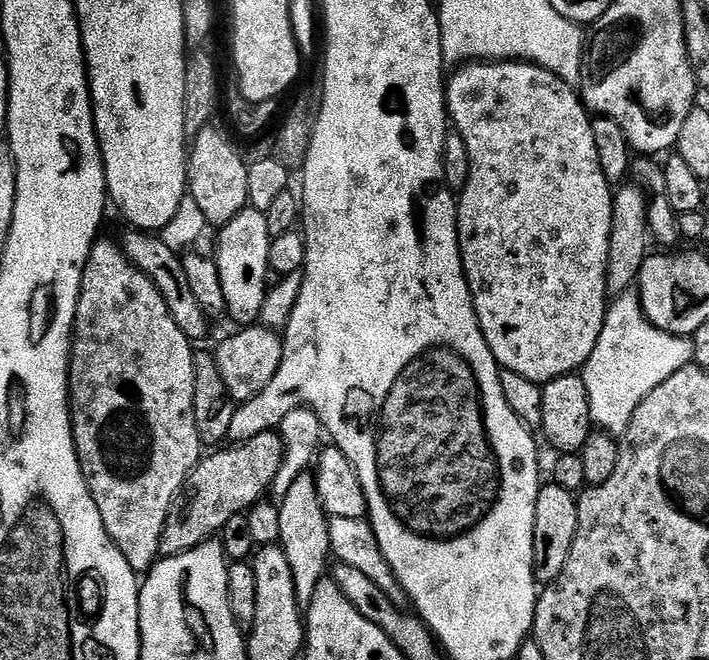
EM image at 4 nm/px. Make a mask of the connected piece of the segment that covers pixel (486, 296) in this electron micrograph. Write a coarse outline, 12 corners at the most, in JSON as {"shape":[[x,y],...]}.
{"shape":[[447,77],[456,225],[501,369],[598,346],[613,185],[577,89]]}

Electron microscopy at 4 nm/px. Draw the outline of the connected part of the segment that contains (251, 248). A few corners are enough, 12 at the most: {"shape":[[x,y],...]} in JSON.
{"shape":[[265,214],[219,229],[214,259],[227,317],[261,314],[270,277]]}

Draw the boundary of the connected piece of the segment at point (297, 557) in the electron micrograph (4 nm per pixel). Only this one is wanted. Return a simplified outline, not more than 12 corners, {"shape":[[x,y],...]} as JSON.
{"shape":[[315,475],[282,499],[279,547],[297,589],[326,578],[329,515]]}

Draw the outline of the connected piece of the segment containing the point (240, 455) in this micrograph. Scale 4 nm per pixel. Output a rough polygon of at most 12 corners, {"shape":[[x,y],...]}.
{"shape":[[283,438],[205,455],[162,530],[161,557],[219,537],[269,495]]}

